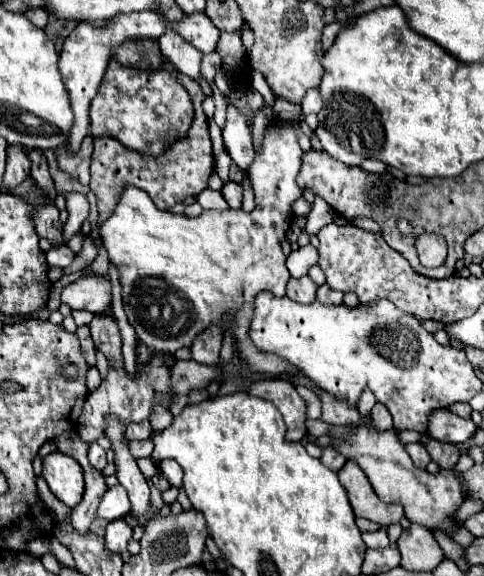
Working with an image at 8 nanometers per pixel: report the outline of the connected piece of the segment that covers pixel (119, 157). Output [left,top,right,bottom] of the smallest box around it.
[89,74,215,228]

